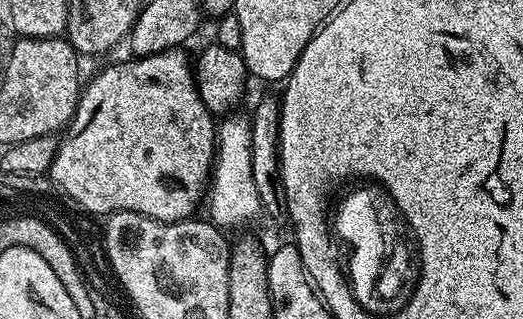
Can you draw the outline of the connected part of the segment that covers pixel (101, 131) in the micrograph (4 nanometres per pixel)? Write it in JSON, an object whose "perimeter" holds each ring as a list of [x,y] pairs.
{"perimeter":[[[185,48],[169,49],[156,55],[134,57],[130,61],[122,61],[119,65],[110,65],[103,73],[98,73],[94,81],[85,82],[78,98],[78,106],[74,117],[66,126],[58,142],[56,159],[52,159],[52,167],[48,174],[59,190],[63,189],[76,204],[90,213],[109,215],[113,212],[136,211],[141,217],[151,217],[157,221],[185,221],[193,218],[198,209],[198,192],[203,192],[208,178],[214,168],[214,154],[218,147],[216,136],[216,117],[200,99],[198,84],[194,82],[194,66],[191,58],[186,58]]]}

